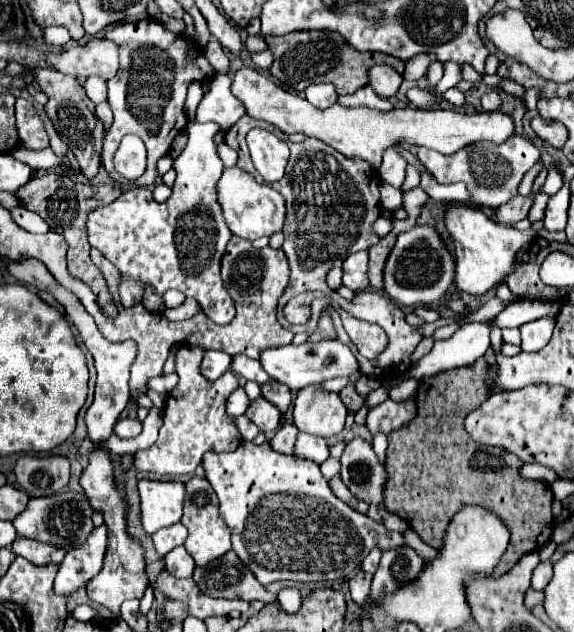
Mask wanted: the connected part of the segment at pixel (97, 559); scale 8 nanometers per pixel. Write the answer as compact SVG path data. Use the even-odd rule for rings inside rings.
M105 525L95 527L83 547L71 549L59 563L55 577L55 593L69 597L77 589L85 587L99 571L107 551L107 529Z

